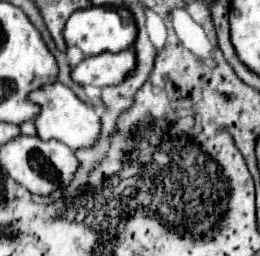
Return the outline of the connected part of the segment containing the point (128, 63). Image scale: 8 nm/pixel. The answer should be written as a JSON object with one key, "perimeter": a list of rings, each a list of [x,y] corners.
{"perimeter":[[[132,50],[122,52],[102,52],[98,56],[84,58],[78,66],[72,68],[72,80],[78,84],[90,86],[114,86],[120,84],[126,74],[136,66],[136,58]]]}

